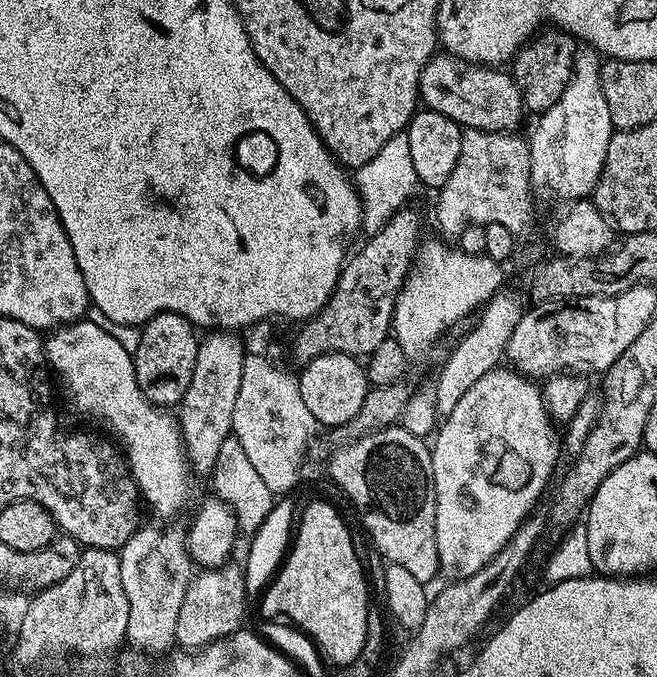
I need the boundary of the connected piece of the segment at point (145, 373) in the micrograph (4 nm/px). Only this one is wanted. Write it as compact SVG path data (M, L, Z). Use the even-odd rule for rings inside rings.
M160 312L143 325L132 365L136 371L136 384L149 404L161 409L168 408L171 404L172 407L179 405L194 378L194 358L198 358L196 332L194 325L177 312Z

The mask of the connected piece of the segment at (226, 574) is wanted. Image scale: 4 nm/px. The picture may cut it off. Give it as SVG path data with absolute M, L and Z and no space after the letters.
M239 563L223 566L208 566L205 572L197 571L188 583L186 598L182 598L182 610L178 610L178 622L176 623L175 643L180 643L186 650L198 650L212 643L213 640L221 640L232 632L241 631L244 620L244 600L246 593L244 588L244 569Z

